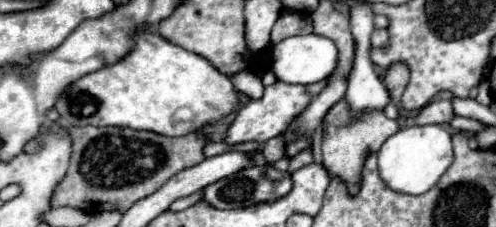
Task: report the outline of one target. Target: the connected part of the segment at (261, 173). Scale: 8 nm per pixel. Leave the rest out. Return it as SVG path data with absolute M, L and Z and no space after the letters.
M247 167L247 169L241 169L239 173L233 173L225 179L219 179L217 183L209 185L205 189L205 195L203 195L203 201L217 207L217 209L239 209L239 207L245 207L245 205L255 205L255 203L271 203L271 201L277 201L281 197L285 197L289 191L293 189L293 179L291 179L291 173L287 171L279 171L279 169L273 169L273 167Z

